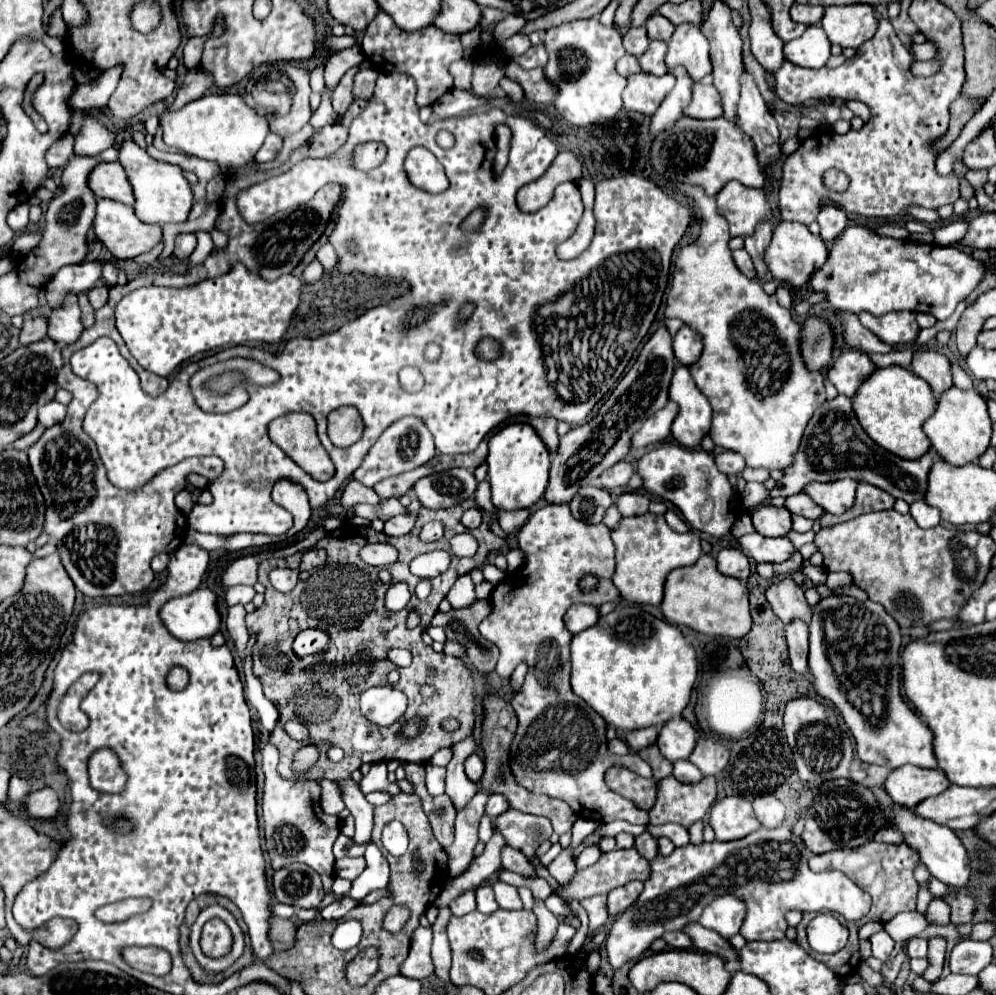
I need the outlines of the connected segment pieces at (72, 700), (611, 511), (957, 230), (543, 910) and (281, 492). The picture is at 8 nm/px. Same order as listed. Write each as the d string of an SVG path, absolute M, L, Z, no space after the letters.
M88 672L76 684L72 684L68 688L64 698L60 700L60 710L58 710L58 720L64 728L68 728L72 732L82 732L88 728L88 716L80 710L80 702L94 688L98 678L100 678L98 674Z
M616 502L606 510L606 514L604 514L604 518L602 518L602 522L608 526L608 528L612 528L612 526L616 526L618 524L618 520L622 518L622 514L620 514L620 510L618 510L618 506L616 506Z
M956 220L942 224L934 231L934 243L939 246L952 246L958 243L966 234L966 222Z
M536 900L532 912L538 918L538 938L536 938L536 950L546 950L546 946L552 944L558 928L558 918L544 906L542 900Z
M282 478L280 482L274 484L272 500L278 502L288 512L292 512L292 516L294 516L294 526L292 526L292 530L288 530L281 536L281 542L296 536L298 532L302 532L308 526L310 504L308 504L308 496L302 486L296 486L296 482L288 482L288 478Z

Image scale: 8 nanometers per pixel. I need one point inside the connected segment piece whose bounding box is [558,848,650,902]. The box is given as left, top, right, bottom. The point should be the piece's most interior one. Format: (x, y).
(615, 868)

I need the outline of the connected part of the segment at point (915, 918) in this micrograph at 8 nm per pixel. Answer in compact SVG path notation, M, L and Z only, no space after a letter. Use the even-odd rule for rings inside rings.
M914 910L913 912L897 914L883 926L895 942L894 950L889 958L890 961L893 961L896 955L902 950L906 939L911 936L918 936L928 926L928 920L926 920L926 914Z

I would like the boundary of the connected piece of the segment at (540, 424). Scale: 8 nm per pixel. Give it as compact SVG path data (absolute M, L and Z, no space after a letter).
M538 418L536 420L536 424L530 424L532 428L536 428L536 432L538 432L538 436L542 438L542 442L548 446L548 450L550 452L556 452L556 446L558 446L558 434L556 434L556 420L542 420L542 418Z

